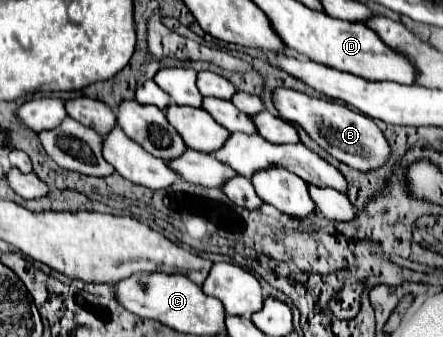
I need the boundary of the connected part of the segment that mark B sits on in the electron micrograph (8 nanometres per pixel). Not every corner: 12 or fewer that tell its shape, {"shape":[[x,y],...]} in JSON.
{"shape":[[288,88],[286,122],[336,160],[378,170],[392,152],[370,116]]}

